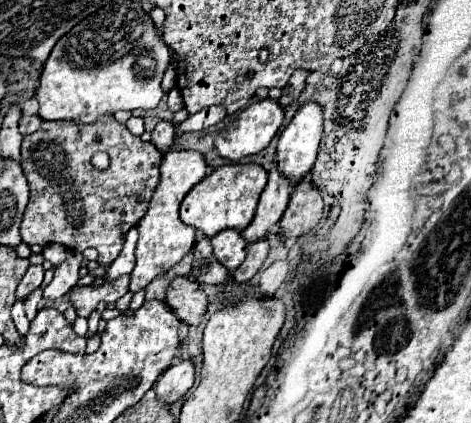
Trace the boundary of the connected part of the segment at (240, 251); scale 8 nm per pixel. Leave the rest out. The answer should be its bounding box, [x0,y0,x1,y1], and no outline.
[211,230,247,270]

